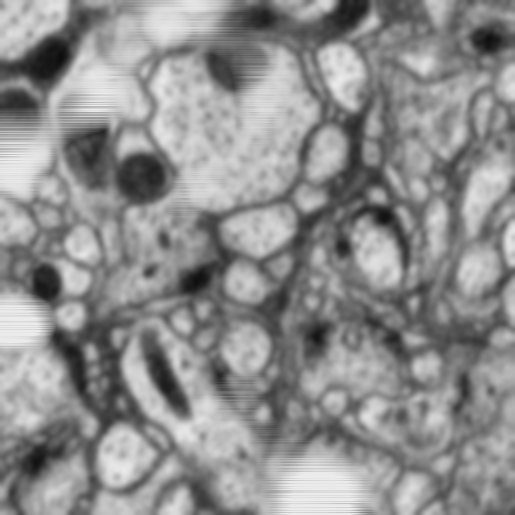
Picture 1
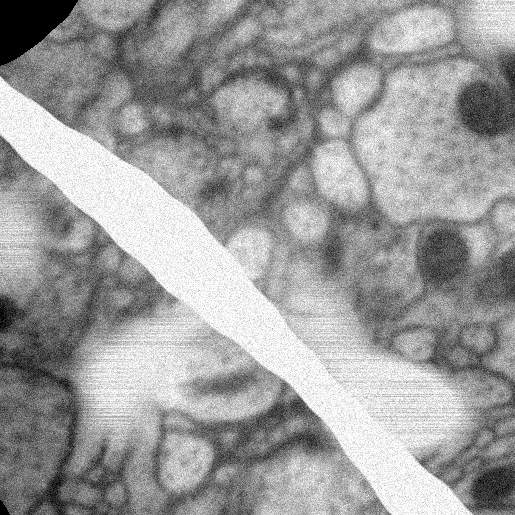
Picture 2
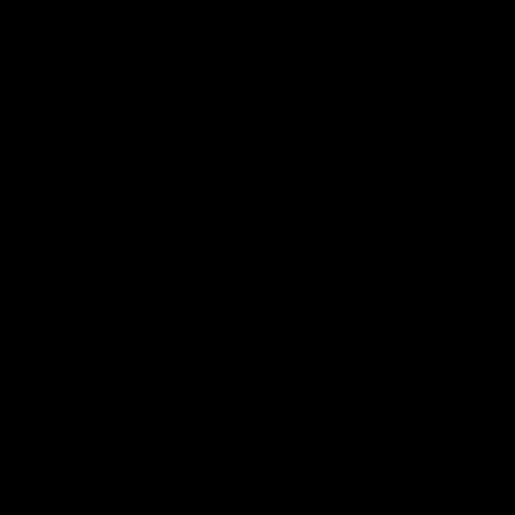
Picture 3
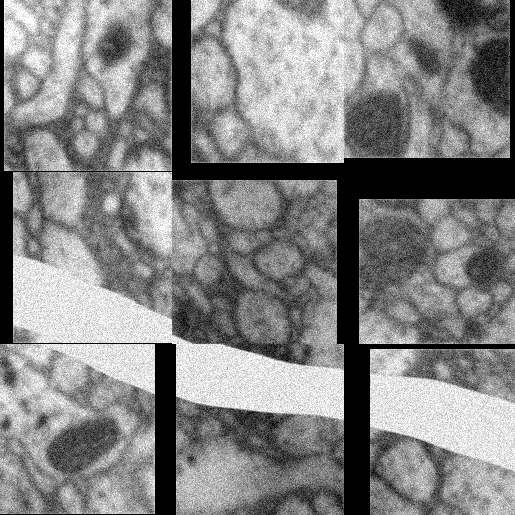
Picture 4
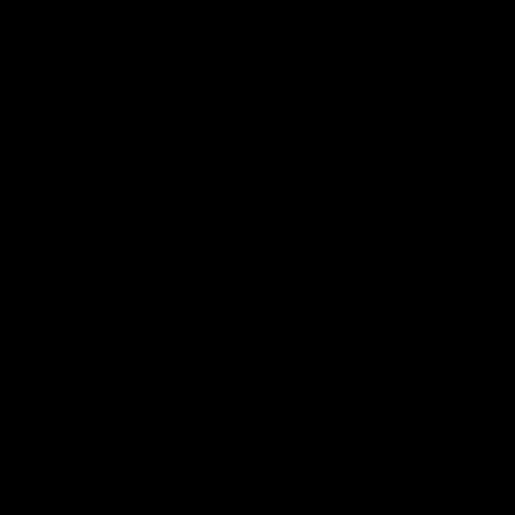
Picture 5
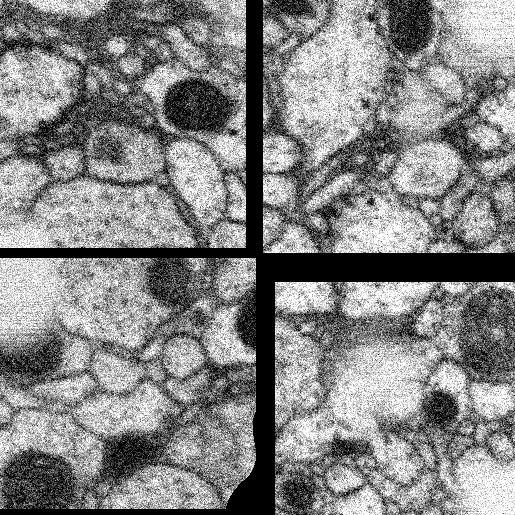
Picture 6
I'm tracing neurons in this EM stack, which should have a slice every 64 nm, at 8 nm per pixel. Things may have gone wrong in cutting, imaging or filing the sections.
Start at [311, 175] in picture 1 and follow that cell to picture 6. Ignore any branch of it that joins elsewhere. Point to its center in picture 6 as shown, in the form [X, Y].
[118, 149]

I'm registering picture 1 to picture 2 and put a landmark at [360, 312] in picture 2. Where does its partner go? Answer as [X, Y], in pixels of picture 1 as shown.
[140, 272]

